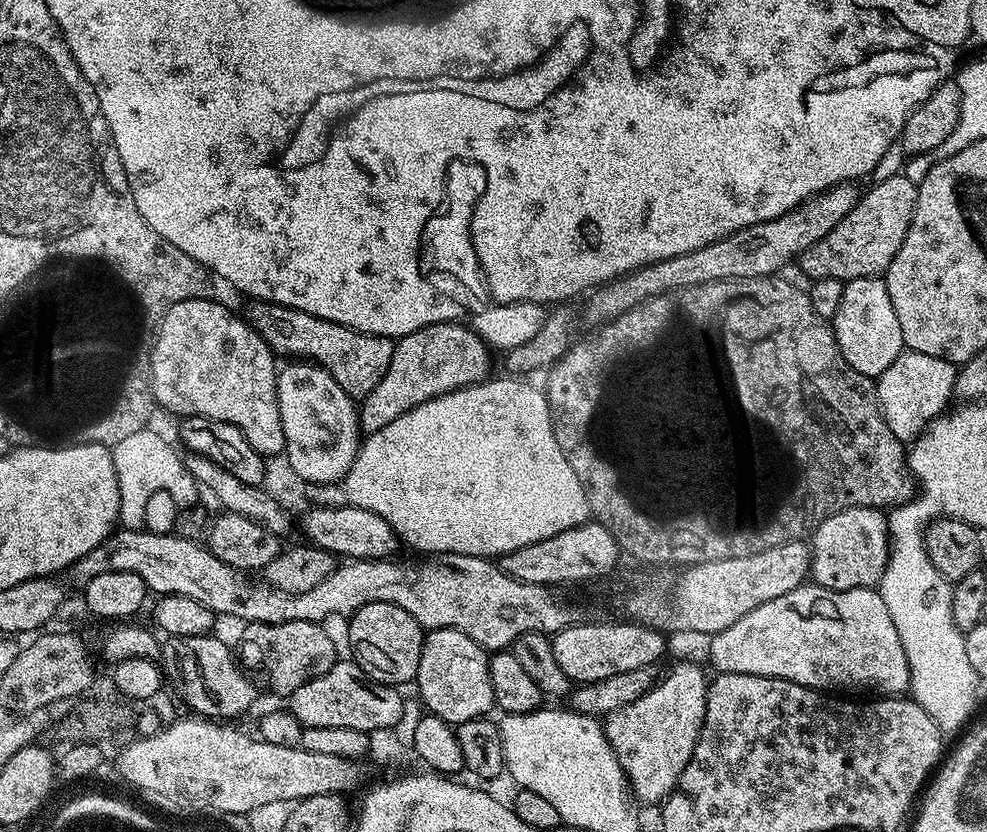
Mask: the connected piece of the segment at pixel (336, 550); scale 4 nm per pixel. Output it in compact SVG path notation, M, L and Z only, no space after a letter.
M317 508L307 509L304 516L304 532L308 535L308 544L322 552L331 552L337 558L353 560L387 560L395 557L402 541L390 522L370 510L361 508Z

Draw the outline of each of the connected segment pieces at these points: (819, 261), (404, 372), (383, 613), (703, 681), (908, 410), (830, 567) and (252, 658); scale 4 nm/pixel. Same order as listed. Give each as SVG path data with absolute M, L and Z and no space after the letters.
M896 174L878 181L869 192L861 195L854 210L850 210L850 214L846 214L846 218L826 234L826 238L805 250L802 263L807 279L838 278L847 282L867 276L883 277L898 250L902 250L902 242L906 242L917 202L918 186L910 182L910 178Z
M464 322L431 324L414 334L399 337L392 345L390 366L386 374L358 404L361 433L367 434L390 426L394 418L402 418L411 408L430 402L448 392L482 384L489 379L493 349L475 329Z
M370 602L353 612L347 624L351 659L369 678L393 686L401 686L407 680L408 683L415 681L426 632L414 617L402 610L402 606L394 606L390 602Z
M684 660L672 668L672 673L656 681L655 686L638 702L630 702L630 706L622 706L614 714L603 721L602 727L606 738L612 744L614 754L622 766L624 776L628 779L631 795L644 804L656 804L668 799L669 794L676 789L682 770L690 762L694 754L694 746L698 742L698 734L702 730L702 722L706 714L706 694L708 693L709 677L696 664Z
M907 350L901 352L899 358L876 380L876 397L880 403L880 412L884 415L886 426L894 430L894 438L905 442L917 440L928 423L949 407L948 399L950 401L953 399L956 390L957 371L957 365L946 362L942 358L930 358L930 354L918 354Z
M844 508L833 516L828 516L816 525L810 536L810 580L819 588L829 588L832 592L854 590L855 588L876 588L880 575L888 565L888 517L878 508Z
M315 620L281 624L248 624L240 636L238 660L249 673L261 672L264 680L281 698L292 695L298 686L326 674L338 663L336 644L323 623Z

